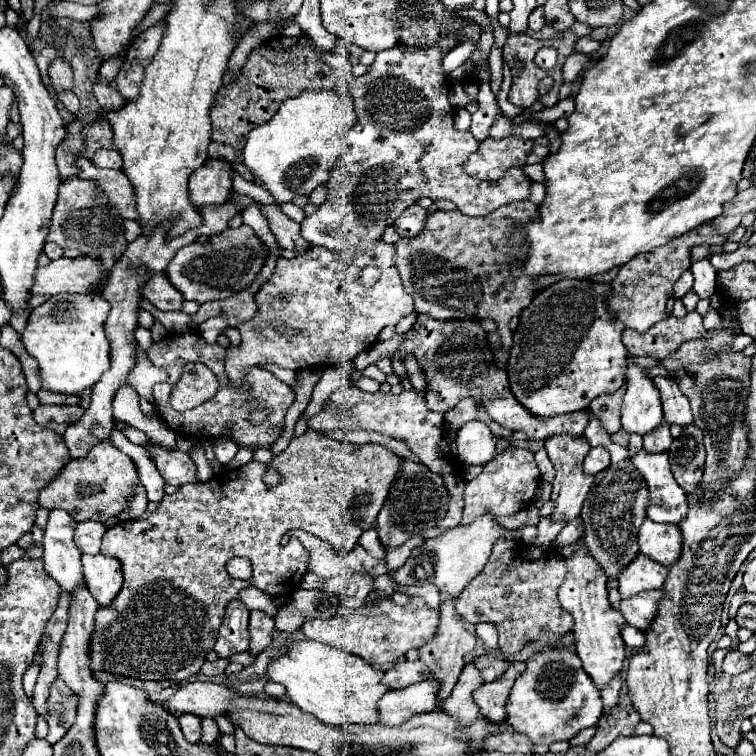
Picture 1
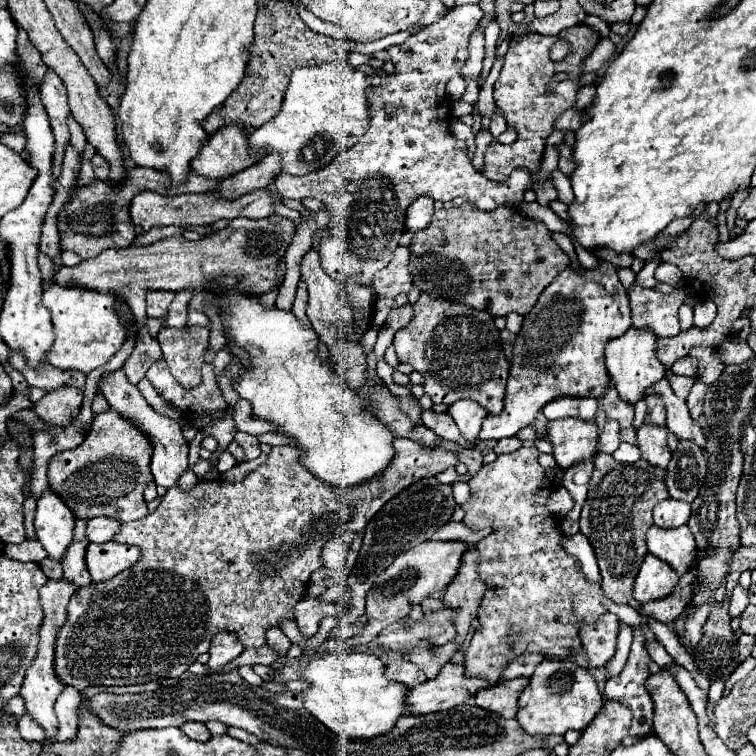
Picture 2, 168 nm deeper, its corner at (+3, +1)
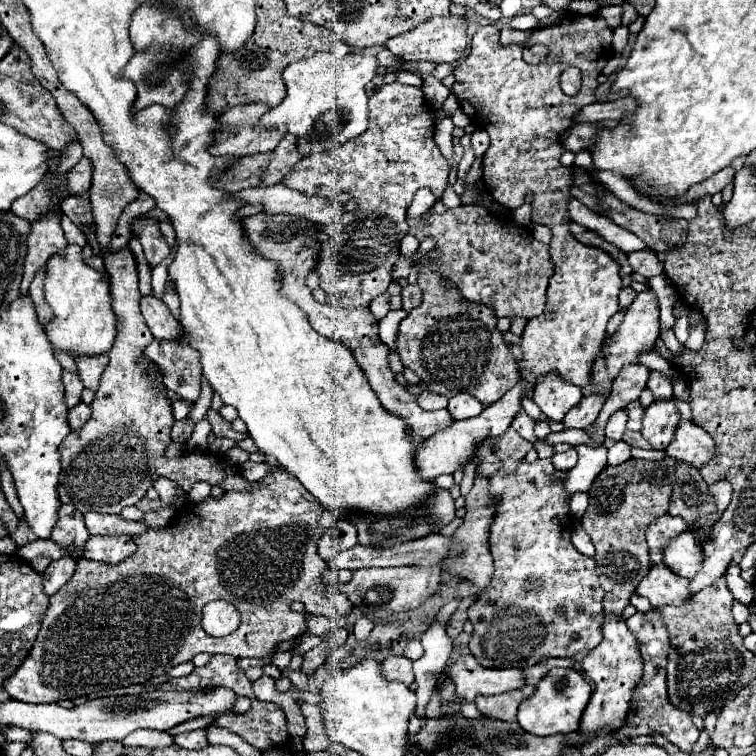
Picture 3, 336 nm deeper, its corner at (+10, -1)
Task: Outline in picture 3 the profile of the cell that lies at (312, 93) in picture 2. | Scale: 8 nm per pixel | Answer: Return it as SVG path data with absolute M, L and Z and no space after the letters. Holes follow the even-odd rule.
M318 52L310 58L302 58L298 62L292 62L284 68L284 84L286 84L286 98L282 104L272 108L268 114L262 116L262 122L258 126L262 128L274 128L274 126L288 126L288 132L298 138L298 150L306 156L316 152L326 152L334 148L338 142L344 144L356 134L362 134L368 128L368 96L366 96L366 84L376 76L378 70L378 58L376 56L362 56L362 54L346 54L344 58L334 58L330 52Z

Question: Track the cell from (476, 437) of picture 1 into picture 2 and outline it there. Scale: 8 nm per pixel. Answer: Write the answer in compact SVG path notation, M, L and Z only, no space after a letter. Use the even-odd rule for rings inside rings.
M459 400L453 406L449 406L447 412L453 416L455 424L459 426L465 442L473 446L477 442L477 434L481 432L481 422L487 416L487 410L473 400Z

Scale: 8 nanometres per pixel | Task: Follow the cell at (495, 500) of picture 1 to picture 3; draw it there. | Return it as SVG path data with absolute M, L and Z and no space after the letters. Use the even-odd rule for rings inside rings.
M522 460L516 474L498 472L490 478L490 492L498 498L490 530L494 576L468 610L474 624L470 652L486 668L528 668L542 658L572 658L590 652L602 640L604 590L598 582L594 558L580 554L570 542L572 518L570 494L564 490L566 476L568 472L556 470L552 460L536 460L534 464Z

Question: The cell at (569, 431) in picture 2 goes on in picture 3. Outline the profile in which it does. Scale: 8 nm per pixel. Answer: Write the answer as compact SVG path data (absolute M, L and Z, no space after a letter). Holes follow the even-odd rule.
M592 392L590 396L584 396L582 402L578 402L578 406L574 406L574 410L566 414L564 426L586 430L586 426L594 424L594 420L598 418L602 406L604 406L604 396L600 392Z

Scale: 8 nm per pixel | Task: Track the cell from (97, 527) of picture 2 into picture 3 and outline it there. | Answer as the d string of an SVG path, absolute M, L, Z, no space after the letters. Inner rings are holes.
M88 512L84 514L86 528L88 532L94 534L144 534L148 526L144 522L128 522L122 520L120 516L110 516L110 514L100 514L100 512Z

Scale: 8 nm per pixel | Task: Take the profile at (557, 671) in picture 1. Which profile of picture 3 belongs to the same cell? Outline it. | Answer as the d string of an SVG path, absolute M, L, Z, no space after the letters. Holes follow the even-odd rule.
M552 668L548 676L542 678L540 684L536 686L534 696L524 700L518 706L518 724L526 732L538 734L538 736L552 736L558 732L562 734L578 732L580 718L590 700L590 694L592 694L592 688L580 672L576 672L574 668Z

